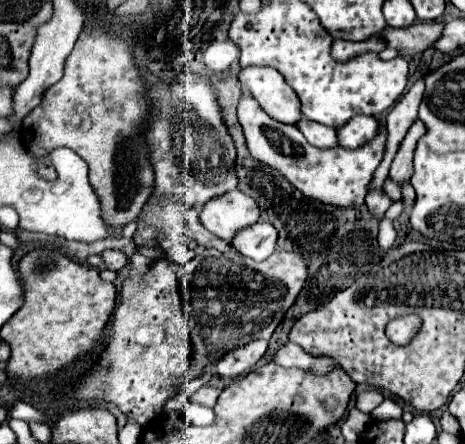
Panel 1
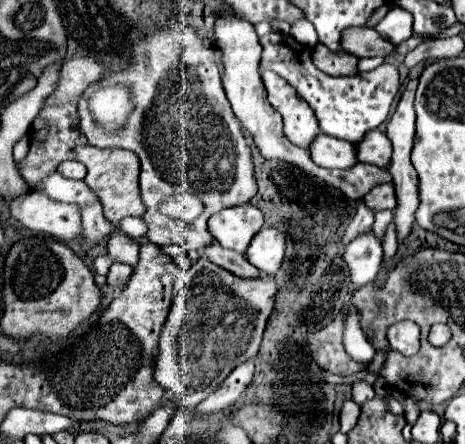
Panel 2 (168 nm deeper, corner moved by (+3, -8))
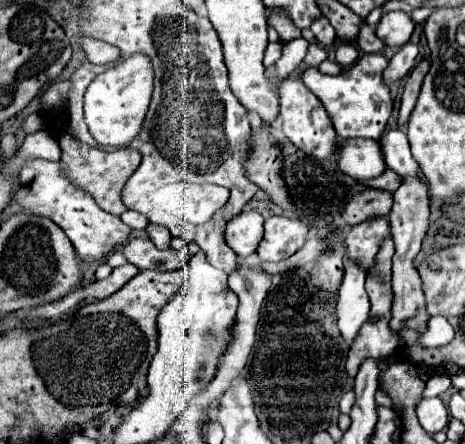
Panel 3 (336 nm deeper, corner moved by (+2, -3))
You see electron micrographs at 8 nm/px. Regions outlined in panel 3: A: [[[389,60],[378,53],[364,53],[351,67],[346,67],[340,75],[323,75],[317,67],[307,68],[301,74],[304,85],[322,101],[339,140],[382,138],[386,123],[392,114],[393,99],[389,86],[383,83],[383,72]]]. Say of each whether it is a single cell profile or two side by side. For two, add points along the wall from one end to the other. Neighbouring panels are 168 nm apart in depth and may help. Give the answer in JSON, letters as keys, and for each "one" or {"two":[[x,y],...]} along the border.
{"A":"one"}

